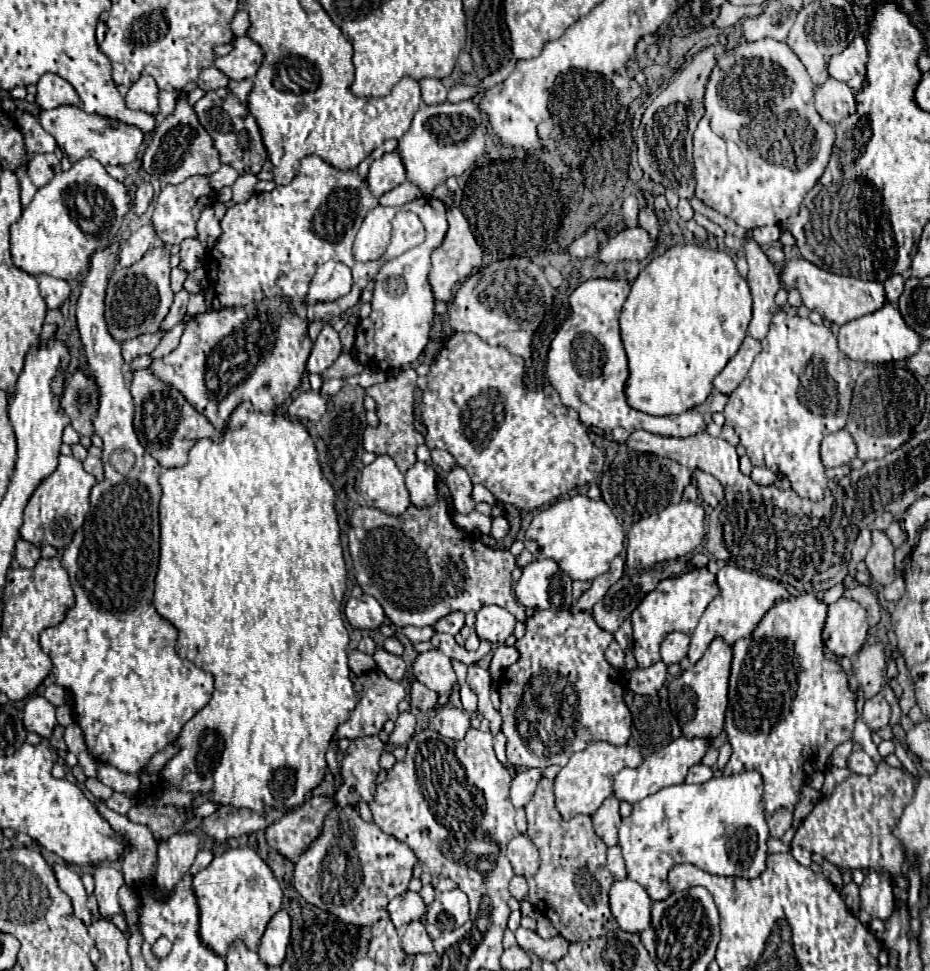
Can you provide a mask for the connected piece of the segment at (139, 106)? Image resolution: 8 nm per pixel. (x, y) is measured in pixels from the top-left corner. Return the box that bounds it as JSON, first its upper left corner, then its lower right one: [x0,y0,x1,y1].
[125,76,159,116]

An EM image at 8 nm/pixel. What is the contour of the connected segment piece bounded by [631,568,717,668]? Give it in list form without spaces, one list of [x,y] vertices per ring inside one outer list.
[[[707,568],[689,570],[687,574],[683,574],[679,578],[667,578],[649,596],[645,596],[641,600],[641,604],[635,608],[635,612],[631,614],[631,622],[633,622],[633,654],[637,658],[639,668],[649,668],[657,660],[661,660],[659,646],[661,646],[663,638],[669,632],[679,630],[679,632],[691,634],[695,630],[699,618],[703,616],[705,608],[709,606],[709,602],[715,596],[717,596],[715,576]]]

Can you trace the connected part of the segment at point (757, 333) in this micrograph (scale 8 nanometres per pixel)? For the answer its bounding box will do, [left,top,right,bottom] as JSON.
[745,236,781,340]

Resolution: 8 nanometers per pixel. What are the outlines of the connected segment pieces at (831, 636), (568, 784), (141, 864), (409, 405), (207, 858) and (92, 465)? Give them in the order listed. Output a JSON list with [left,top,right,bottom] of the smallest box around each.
[[823,598,869,658],[555,742,643,818],[97,800,157,884],[363,368,423,472],[189,850,213,874],[83,446,103,480]]

